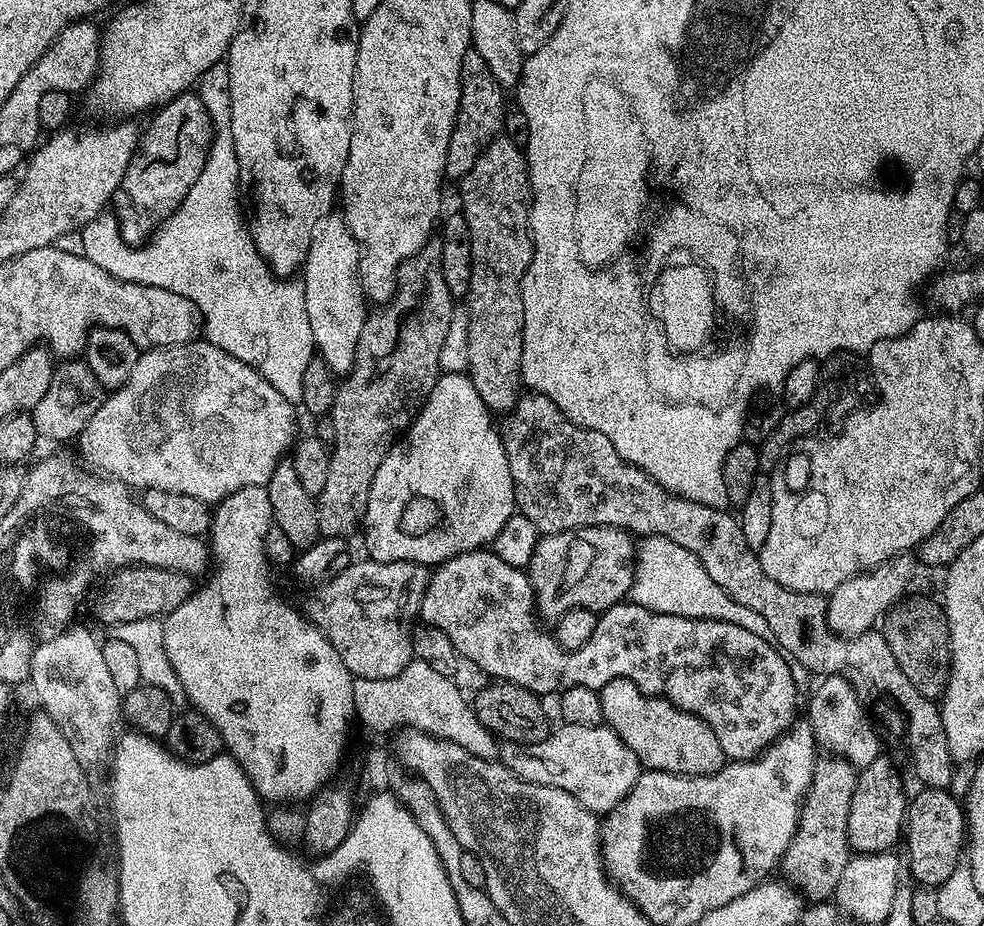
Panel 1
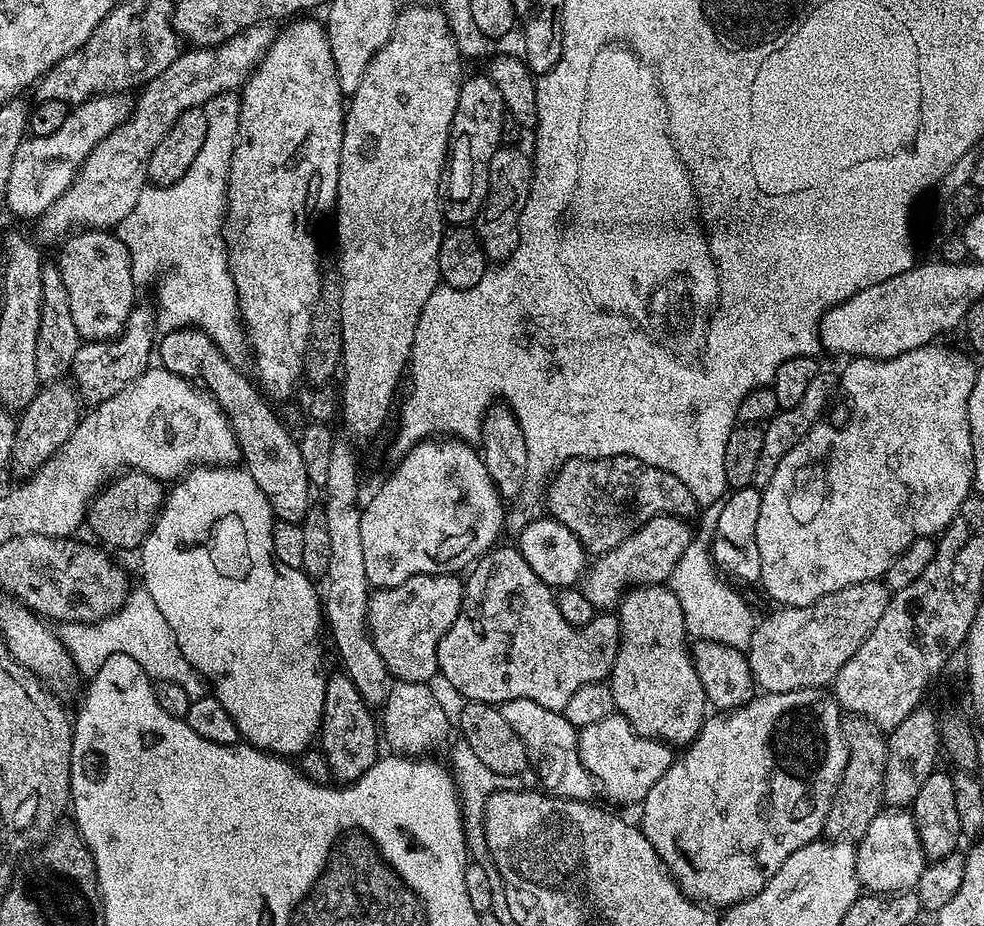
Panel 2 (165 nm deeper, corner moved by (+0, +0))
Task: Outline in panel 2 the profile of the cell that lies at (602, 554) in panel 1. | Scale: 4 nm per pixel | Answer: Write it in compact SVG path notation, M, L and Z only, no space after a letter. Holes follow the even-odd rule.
M656 516L649 524L644 524L633 536L627 536L618 546L614 546L608 552L599 553L596 560L587 565L582 576L582 590L590 598L590 602L596 605L597 609L608 610L617 603L625 591L638 584L662 584L672 577L674 566L683 556L689 555L692 544L692 532L688 529L689 521L678 516Z

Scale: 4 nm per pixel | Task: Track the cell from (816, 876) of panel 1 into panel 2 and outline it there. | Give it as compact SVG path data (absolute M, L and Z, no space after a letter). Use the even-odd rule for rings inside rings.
M845 715L840 725L844 731L844 741L848 744L848 761L840 784L836 787L830 814L824 823L824 832L836 842L859 842L870 822L874 822L882 810L888 741L885 733L864 716Z

